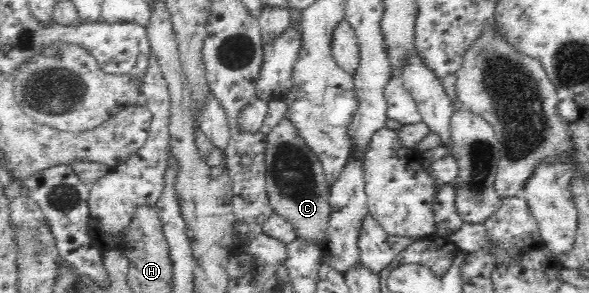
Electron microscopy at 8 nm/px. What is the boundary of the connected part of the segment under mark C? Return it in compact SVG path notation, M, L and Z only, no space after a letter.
M287 115L267 134L266 145L265 178L269 202L274 213L281 215L294 226L298 238L319 245L325 236L331 212L331 188L327 184L320 158L306 146L304 138L300 137L296 126Z

